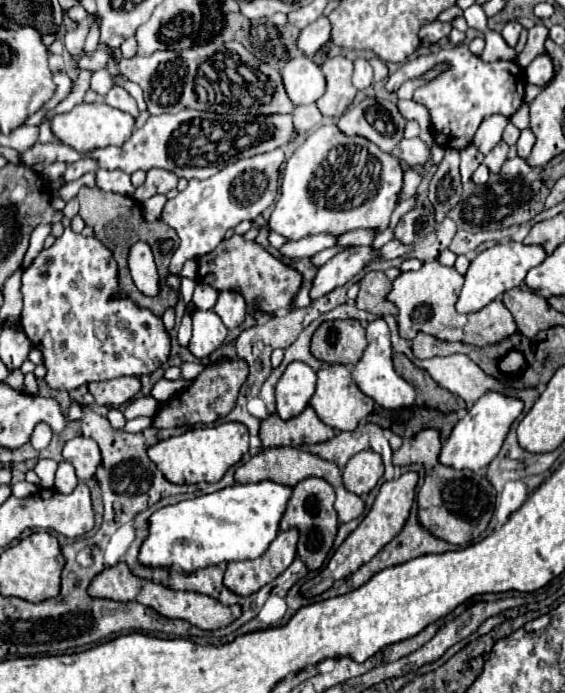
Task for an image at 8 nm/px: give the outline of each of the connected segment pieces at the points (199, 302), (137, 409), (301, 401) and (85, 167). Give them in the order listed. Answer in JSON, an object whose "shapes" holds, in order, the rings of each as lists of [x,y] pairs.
{"shapes":[[[[198,282],[196,284],[192,302],[194,302],[194,306],[198,310],[212,310],[214,304],[216,304],[216,298],[218,298],[218,290],[214,290],[212,286],[208,286],[204,282]]],[[[142,396],[142,398],[136,398],[132,400],[126,410],[124,410],[124,416],[128,420],[132,418],[138,418],[138,416],[154,416],[158,412],[158,402],[152,398],[152,396]]],[[[290,362],[276,384],[276,412],[282,420],[298,416],[316,388],[316,372],[302,362]]],[[[78,160],[78,162],[74,162],[74,164],[70,164],[68,168],[66,168],[66,172],[64,172],[64,182],[74,182],[74,180],[78,180],[78,178],[82,178],[86,172],[90,172],[90,170],[96,170],[98,166],[94,164],[94,160]]]]}

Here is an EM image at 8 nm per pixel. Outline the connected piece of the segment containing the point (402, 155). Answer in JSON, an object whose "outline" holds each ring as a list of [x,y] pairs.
{"outline":[[[404,138],[398,144],[398,148],[394,148],[394,156],[398,156],[400,160],[408,162],[414,168],[414,166],[422,166],[430,160],[430,148],[420,138],[412,138],[412,140]]]}

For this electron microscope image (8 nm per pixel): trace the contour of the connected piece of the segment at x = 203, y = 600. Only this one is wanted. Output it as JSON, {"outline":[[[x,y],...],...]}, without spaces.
{"outline":[[[118,562],[116,566],[106,568],[104,572],[100,572],[92,580],[88,592],[94,598],[108,598],[108,600],[118,600],[118,602],[128,602],[128,600],[140,602],[144,606],[150,606],[150,608],[158,610],[166,618],[182,618],[182,620],[188,620],[190,624],[194,624],[200,630],[218,630],[218,628],[224,628],[224,626],[232,624],[242,614],[242,608],[238,604],[226,606],[226,604],[218,602],[216,598],[206,596],[206,594],[200,594],[200,592],[178,592],[178,590],[172,590],[168,586],[162,586],[162,584],[158,584],[154,580],[138,578],[138,576],[134,576],[130,572],[128,564],[124,564],[124,562]]]}

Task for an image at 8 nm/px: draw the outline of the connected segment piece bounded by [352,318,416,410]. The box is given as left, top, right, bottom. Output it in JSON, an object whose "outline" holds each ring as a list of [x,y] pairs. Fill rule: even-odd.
{"outline":[[[382,318],[368,322],[366,338],[368,338],[368,346],[364,350],[364,356],[352,368],[352,378],[358,384],[358,388],[366,396],[370,396],[376,404],[386,408],[386,410],[398,410],[398,408],[412,406],[414,398],[416,398],[416,392],[414,392],[414,388],[406,380],[402,380],[402,376],[396,374],[396,370],[392,366],[392,344],[390,344],[388,324]]]}

